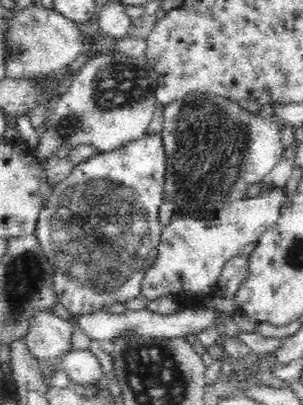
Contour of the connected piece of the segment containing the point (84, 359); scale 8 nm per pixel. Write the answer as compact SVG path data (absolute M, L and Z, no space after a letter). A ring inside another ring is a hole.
M73 350L61 358L63 369L74 385L93 385L100 383L104 377L99 358L90 350Z

